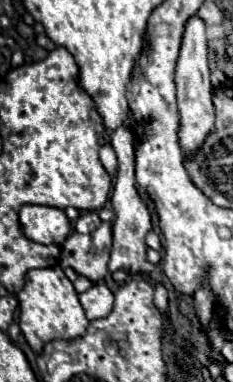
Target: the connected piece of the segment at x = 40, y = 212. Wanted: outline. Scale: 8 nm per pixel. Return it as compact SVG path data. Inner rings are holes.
M25 204L19 210L19 220L23 234L39 244L57 244L61 246L63 240L71 234L71 222L63 210L53 206L33 206Z

